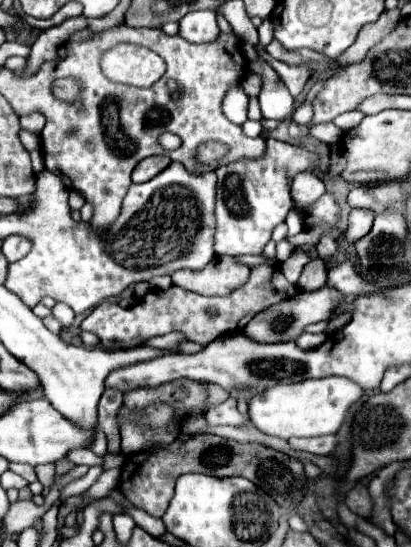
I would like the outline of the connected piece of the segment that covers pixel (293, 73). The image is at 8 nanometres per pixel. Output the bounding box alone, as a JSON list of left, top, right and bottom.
[261,50,310,97]

